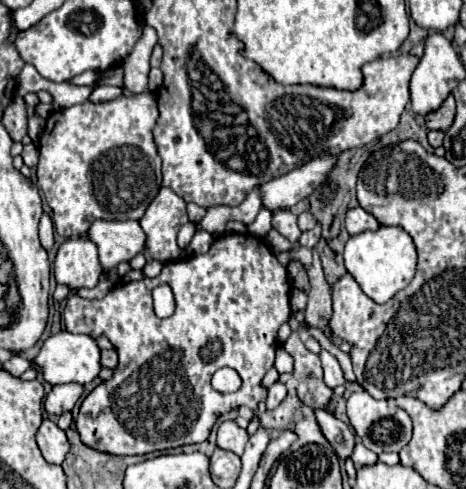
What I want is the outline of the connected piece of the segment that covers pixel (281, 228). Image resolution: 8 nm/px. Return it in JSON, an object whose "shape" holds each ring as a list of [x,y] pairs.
{"shape":[[[278,210],[272,216],[272,228],[276,228],[282,236],[286,236],[292,244],[300,238],[300,228],[296,224],[296,216],[290,210]]]}

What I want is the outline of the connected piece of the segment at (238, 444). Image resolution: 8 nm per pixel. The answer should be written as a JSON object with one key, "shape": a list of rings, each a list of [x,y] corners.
{"shape":[[[228,420],[228,422],[220,424],[220,428],[218,428],[218,446],[222,450],[230,450],[230,452],[240,456],[244,452],[246,442],[248,442],[248,432],[244,428],[240,428],[236,422]]]}

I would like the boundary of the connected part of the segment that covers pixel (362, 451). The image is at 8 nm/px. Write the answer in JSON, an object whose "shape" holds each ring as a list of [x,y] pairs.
{"shape":[[[356,444],[356,448],[354,448],[354,454],[352,454],[352,462],[354,462],[354,466],[356,468],[362,468],[362,466],[372,466],[372,464],[376,464],[378,462],[378,456],[372,452],[372,450],[368,450],[364,444]]]}

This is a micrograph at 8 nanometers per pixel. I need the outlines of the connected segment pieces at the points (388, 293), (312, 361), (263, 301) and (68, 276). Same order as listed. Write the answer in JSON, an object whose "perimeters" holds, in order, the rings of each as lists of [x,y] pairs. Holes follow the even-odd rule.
{"perimeters":[[[[382,226],[350,236],[344,248],[346,270],[356,278],[362,292],[376,304],[388,302],[396,292],[406,288],[416,272],[416,248],[408,232],[400,226]]],[[[292,332],[284,348],[294,358],[294,378],[298,380],[298,398],[310,408],[326,408],[332,400],[332,390],[322,380],[322,366],[320,356],[312,354],[298,332]]],[[[224,234],[214,240],[206,254],[168,262],[154,280],[142,278],[124,286],[118,284],[102,300],[86,300],[78,294],[70,294],[62,312],[66,330],[90,334],[92,338],[106,336],[118,352],[118,366],[112,370],[112,378],[98,384],[80,404],[76,418],[80,440],[106,454],[150,454],[204,442],[210,436],[214,422],[230,410],[240,406],[256,410],[268,394],[262,386],[262,378],[274,364],[274,352],[278,348],[276,332],[290,314],[288,298],[290,280],[286,268],[262,240],[250,234]],[[158,284],[170,284],[176,300],[174,314],[164,320],[160,320],[152,308],[152,288]],[[224,366],[238,370],[242,376],[242,388],[234,394],[216,392],[210,384],[212,374]]],[[[86,236],[68,238],[60,244],[54,260],[54,278],[58,284],[68,286],[72,292],[78,288],[94,288],[102,272],[96,244]]]]}

